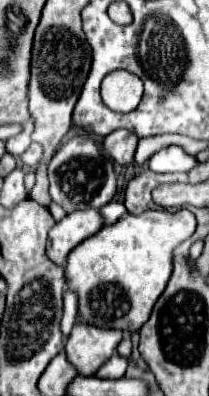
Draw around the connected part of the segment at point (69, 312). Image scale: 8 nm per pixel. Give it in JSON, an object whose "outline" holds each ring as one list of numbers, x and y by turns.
{"outline":[[66,290,64,292,64,314,62,314,62,322,60,322,64,340,70,335,72,326,76,322,76,316,78,316,78,298,74,292]]}

